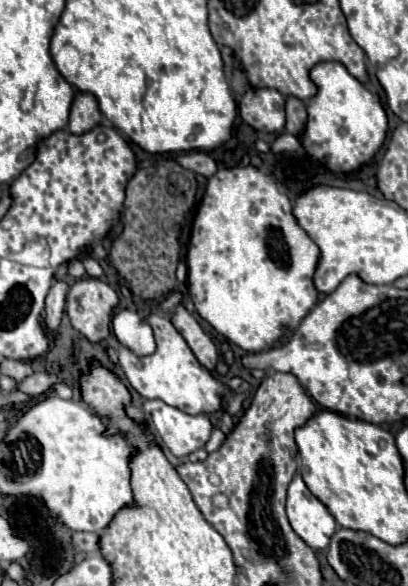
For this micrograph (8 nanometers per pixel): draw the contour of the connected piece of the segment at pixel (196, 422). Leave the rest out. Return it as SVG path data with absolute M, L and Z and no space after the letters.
M144 401L142 409L152 415L152 425L164 445L176 457L186 457L206 445L212 433L212 423L206 415L186 415L164 401Z

